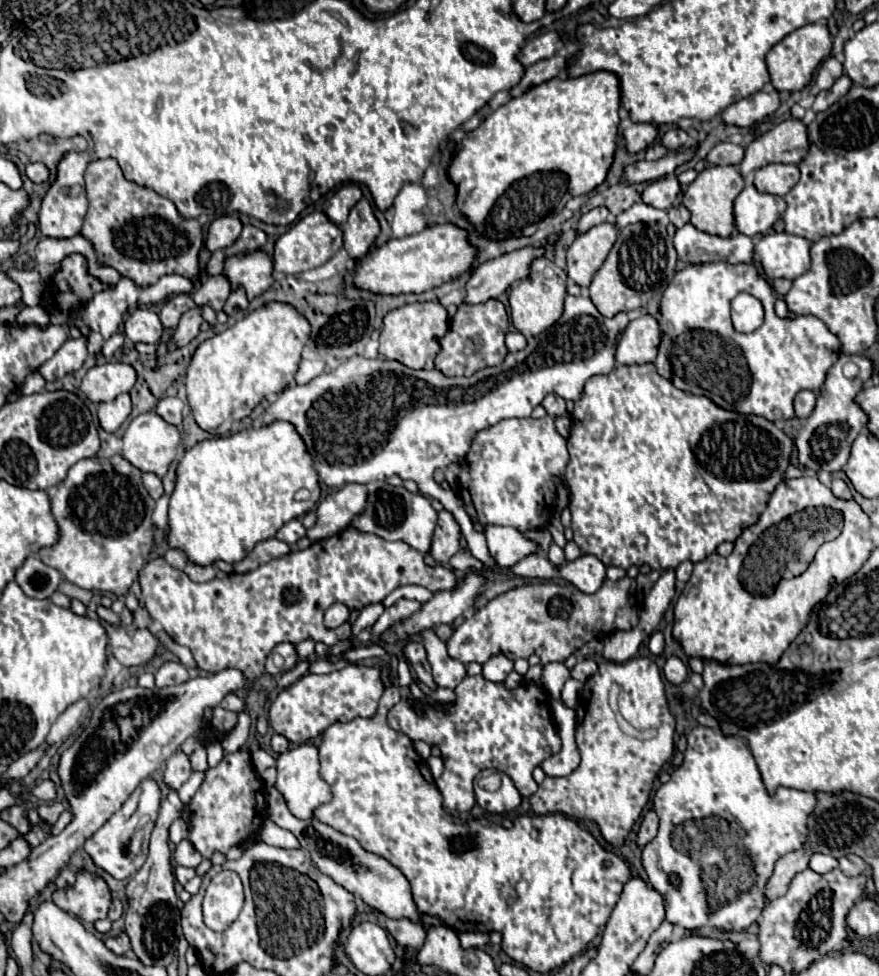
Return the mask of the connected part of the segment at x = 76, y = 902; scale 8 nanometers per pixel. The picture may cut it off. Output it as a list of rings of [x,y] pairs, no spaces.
[[[77,872],[75,886],[67,890],[57,890],[53,894],[53,902],[79,916],[81,920],[95,922],[99,918],[107,918],[111,906],[111,892],[103,878],[93,876],[89,872]]]

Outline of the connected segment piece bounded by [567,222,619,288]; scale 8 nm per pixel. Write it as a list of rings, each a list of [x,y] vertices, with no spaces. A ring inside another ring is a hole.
[[[603,222],[599,226],[593,226],[591,230],[587,230],[585,234],[579,234],[575,238],[575,242],[569,246],[567,250],[567,276],[577,282],[581,288],[589,288],[595,272],[601,268],[601,264],[605,262],[615,238],[617,238],[619,230],[611,224],[611,222]]]

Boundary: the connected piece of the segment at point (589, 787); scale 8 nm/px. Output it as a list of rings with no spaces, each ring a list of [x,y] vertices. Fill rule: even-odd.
[[[651,658],[601,662],[597,674],[585,682],[577,706],[575,742],[581,752],[581,764],[565,778],[545,778],[539,784],[539,790],[531,796],[533,812],[559,812],[571,818],[595,820],[607,842],[613,846],[621,844],[649,802],[655,778],[669,764],[669,758],[675,752],[675,726],[677,722],[669,710],[665,684]],[[613,682],[619,686],[617,712],[609,706]],[[617,714],[631,724],[635,736],[629,736],[619,728]]]

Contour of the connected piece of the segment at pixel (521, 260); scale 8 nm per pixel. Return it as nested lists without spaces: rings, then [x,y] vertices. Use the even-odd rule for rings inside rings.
[[[521,248],[477,266],[465,284],[465,304],[481,304],[503,294],[515,280],[527,276],[531,260],[543,256],[543,248]]]

